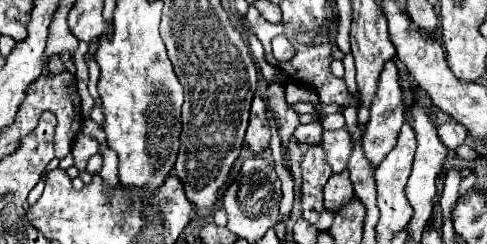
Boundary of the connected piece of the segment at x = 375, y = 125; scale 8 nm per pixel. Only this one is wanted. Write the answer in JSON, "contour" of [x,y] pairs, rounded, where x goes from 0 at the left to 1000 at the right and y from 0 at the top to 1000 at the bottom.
{"contour":[[[809,238],[793,254],[793,279],[784,287],[784,311],[780,311],[780,352],[776,352],[776,377],[768,393],[768,418],[764,418],[764,443],[760,443],[760,500],[747,533],[747,557],[743,557],[743,615],[747,615],[747,639],[752,656],[760,664],[760,680],[776,689],[776,672],[793,648],[793,631],[801,631],[801,615],[813,598],[817,582],[817,549],[821,549],[821,525],[830,508],[830,475],[834,475],[834,426],[825,410],[825,361],[817,361],[817,295],[809,287]]]}

